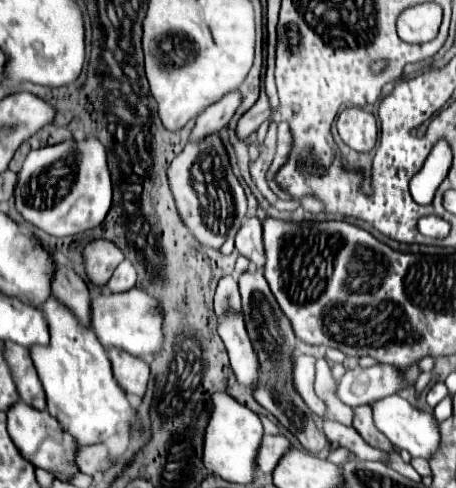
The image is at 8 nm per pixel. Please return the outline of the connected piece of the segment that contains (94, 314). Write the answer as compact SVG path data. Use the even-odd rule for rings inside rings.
M133 287L123 293L99 295L91 301L91 329L103 347L119 347L131 355L157 353L163 341L163 315L157 301L143 289Z

